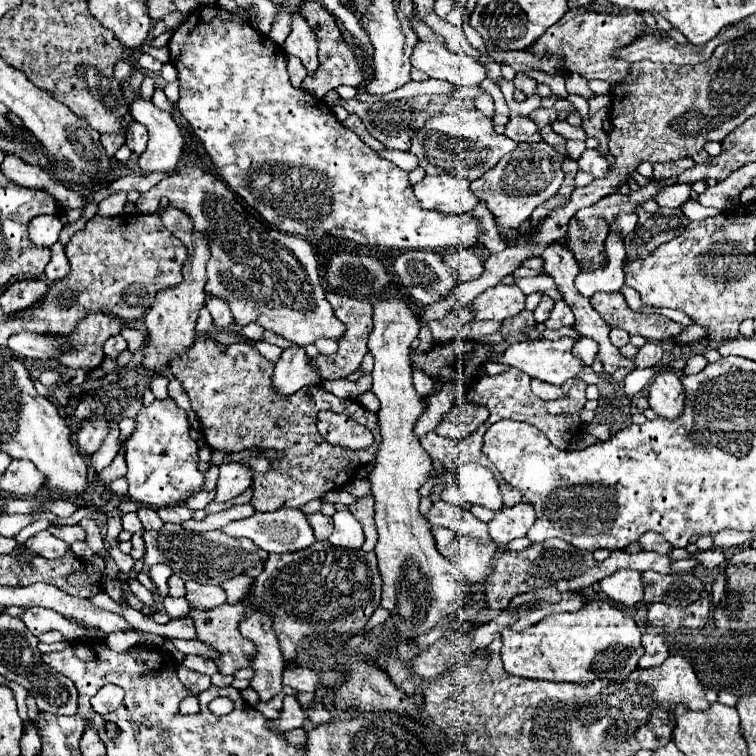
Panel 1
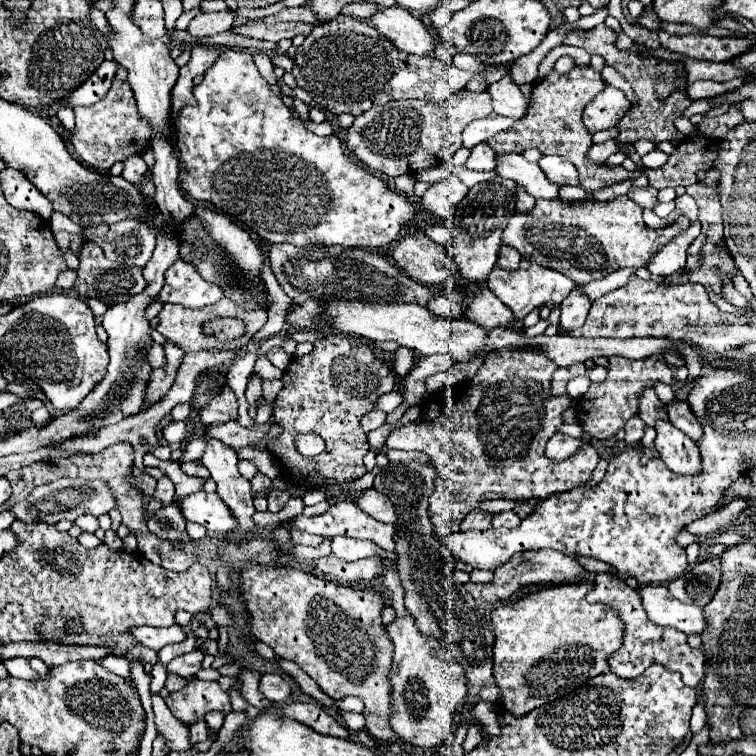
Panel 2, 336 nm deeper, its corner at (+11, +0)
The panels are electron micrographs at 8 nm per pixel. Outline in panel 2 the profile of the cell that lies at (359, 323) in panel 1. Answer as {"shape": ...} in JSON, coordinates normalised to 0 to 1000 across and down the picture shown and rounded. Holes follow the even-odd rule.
{"shape":[[[439,440],[439,443],[431,443],[429,451],[415,454],[413,467],[386,475],[386,480],[381,483],[373,504],[376,504],[376,512],[365,522],[360,552],[352,560],[347,560],[347,562],[336,560],[333,565],[320,565],[315,557],[302,557],[302,560],[291,560],[291,562],[278,562],[275,565],[278,573],[307,594],[331,591],[336,586],[347,589],[349,594],[354,594],[362,602],[365,610],[370,607],[368,615],[370,615],[373,626],[378,626],[373,631],[384,634],[384,642],[389,642],[389,644],[426,647],[429,639],[434,639],[434,636],[463,636],[463,634],[476,634],[479,628],[484,628],[487,620],[481,618],[479,604],[487,597],[487,578],[476,565],[476,554],[497,538],[497,530],[500,530],[503,522],[516,520],[521,515],[524,499],[513,488],[513,483],[500,478],[495,464],[479,448],[460,448],[460,443]],[[362,560],[370,562],[376,570],[373,570],[370,578],[354,581],[352,573],[354,573],[357,562],[362,562]],[[394,573],[421,573],[421,575],[426,575],[426,581],[431,583],[431,594],[421,604],[394,604],[394,597],[389,594],[389,578]]]}

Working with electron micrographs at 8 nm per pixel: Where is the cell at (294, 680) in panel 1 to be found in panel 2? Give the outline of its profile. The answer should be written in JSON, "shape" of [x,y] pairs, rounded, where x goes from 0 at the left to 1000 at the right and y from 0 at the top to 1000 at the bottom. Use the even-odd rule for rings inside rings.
{"shape":[[[362,890],[347,893],[341,911],[352,925],[357,925],[362,930],[373,930],[384,919],[384,906],[370,893],[362,893]]]}

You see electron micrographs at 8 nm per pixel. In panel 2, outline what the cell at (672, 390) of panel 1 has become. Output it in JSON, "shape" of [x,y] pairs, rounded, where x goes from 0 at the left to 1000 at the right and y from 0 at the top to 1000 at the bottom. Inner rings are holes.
{"shape":[[[884,557],[868,560],[868,597],[873,599],[873,607],[881,612],[881,618],[897,628],[923,628],[926,615],[926,597],[921,586],[905,575],[899,567],[894,567]]]}

